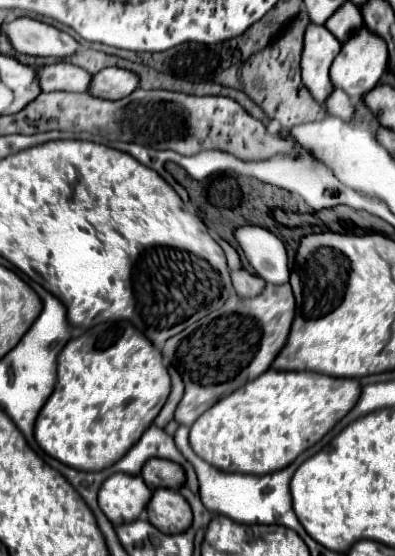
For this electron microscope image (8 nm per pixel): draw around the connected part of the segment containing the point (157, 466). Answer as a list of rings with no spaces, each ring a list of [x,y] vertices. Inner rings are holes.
[[[153,457],[143,465],[141,477],[145,479],[147,485],[167,487],[167,489],[179,489],[185,481],[185,473],[181,465],[167,459],[159,459],[159,457]]]

